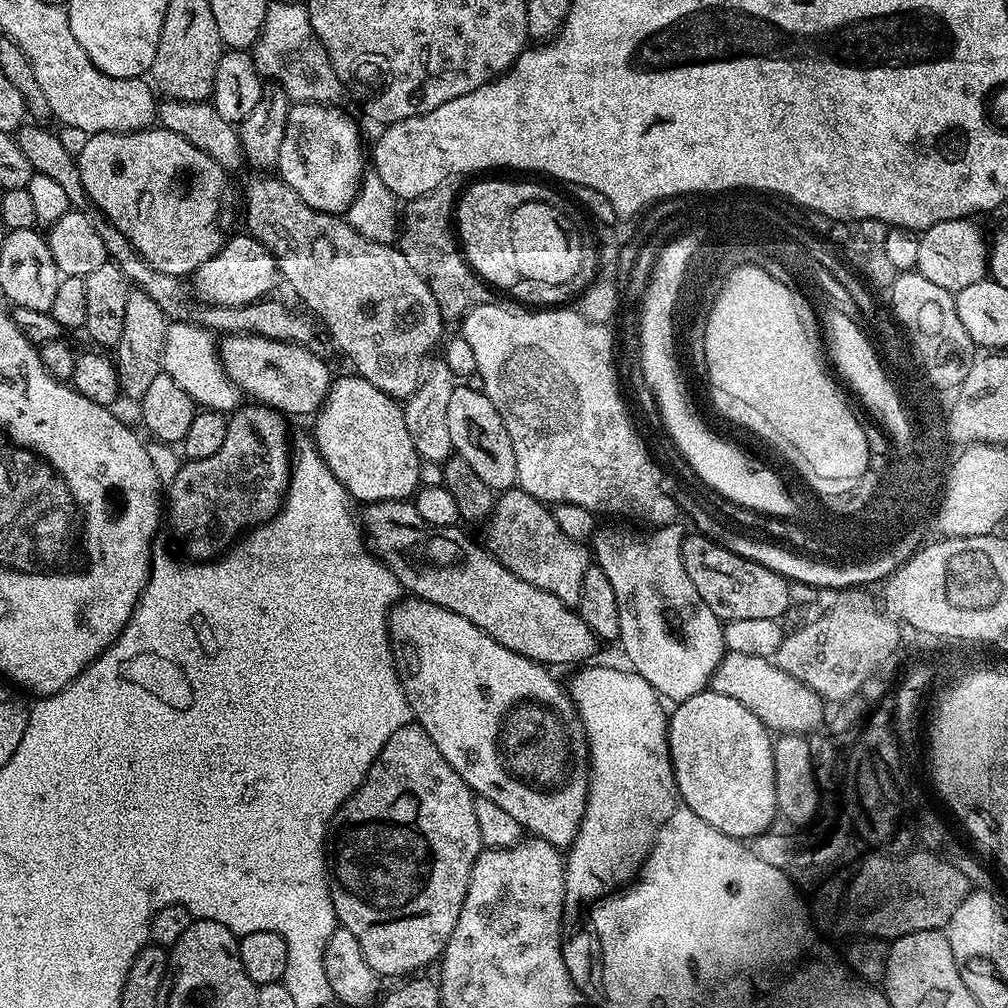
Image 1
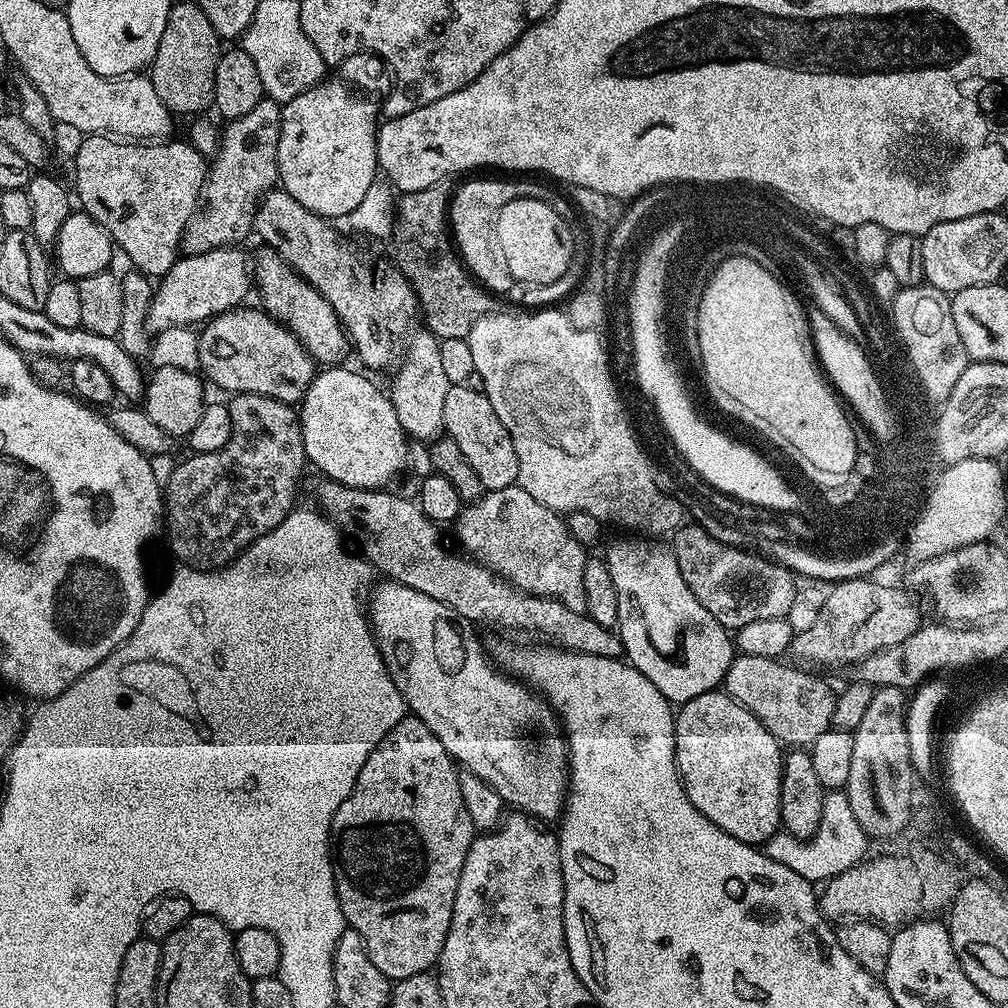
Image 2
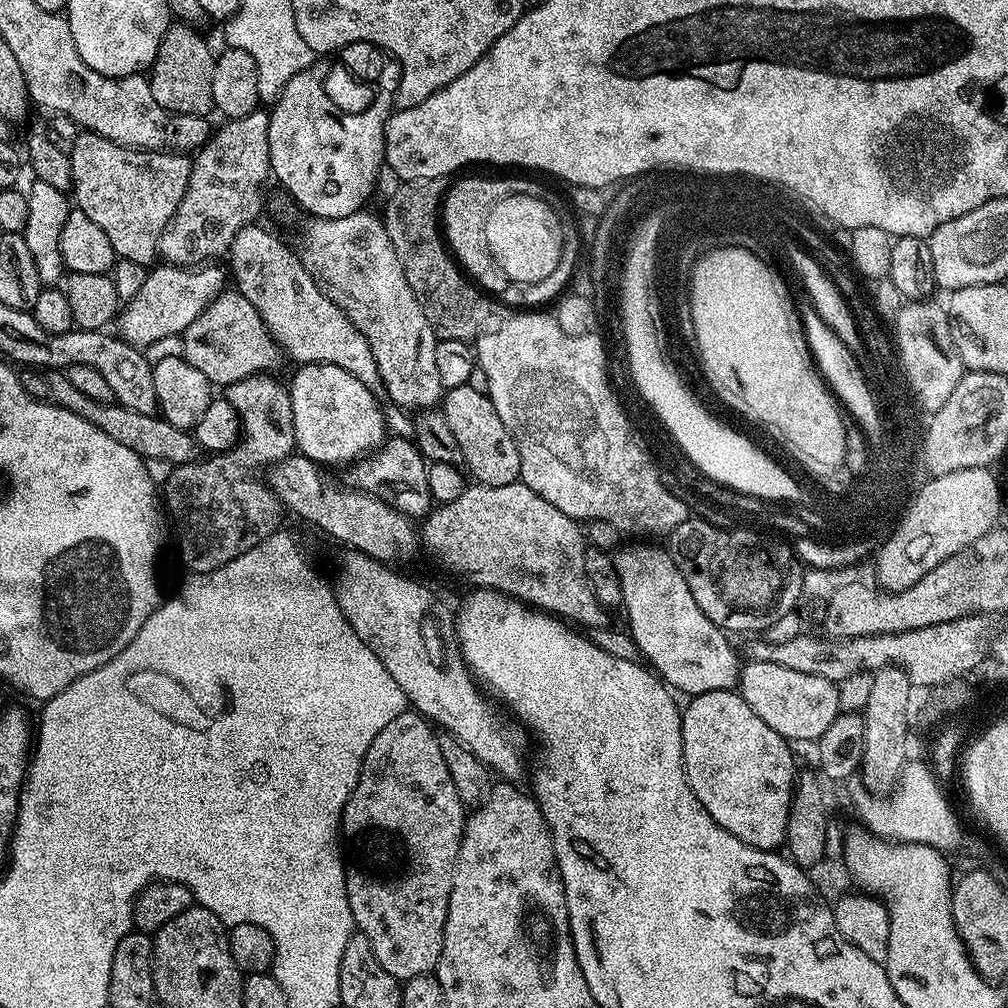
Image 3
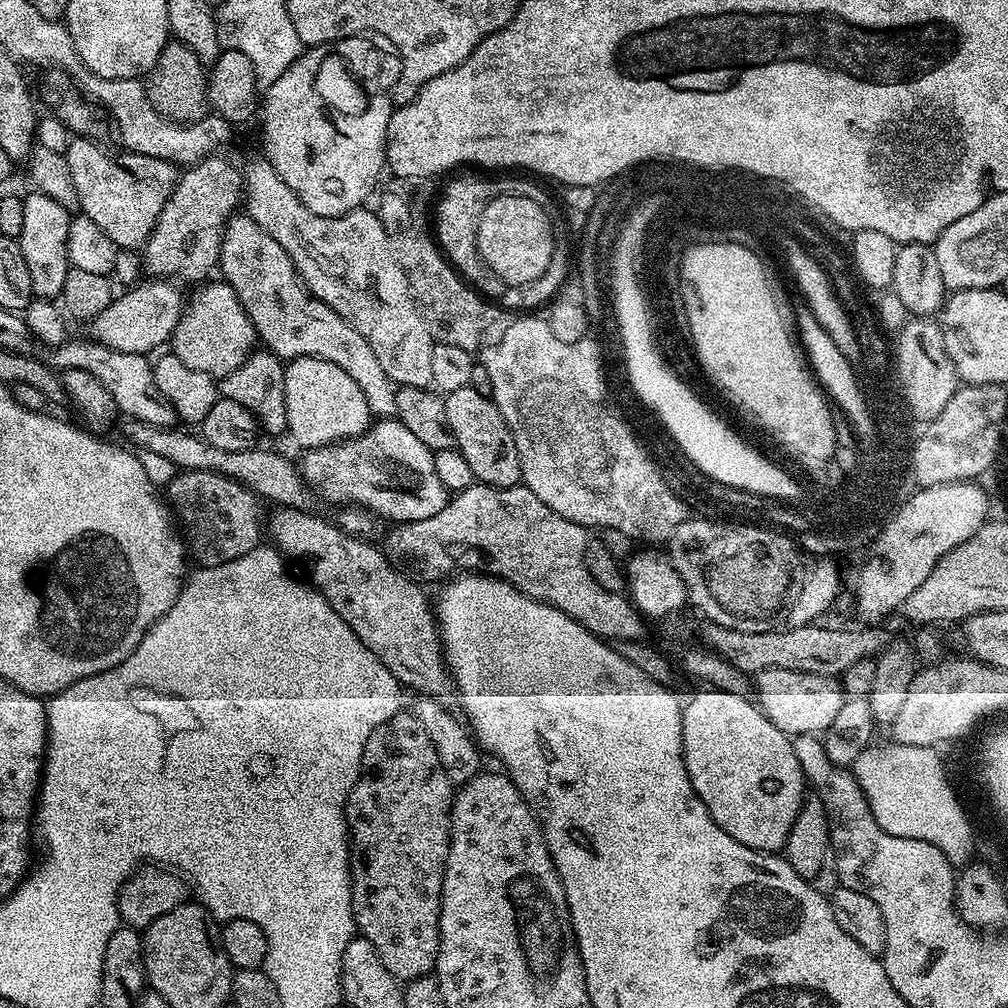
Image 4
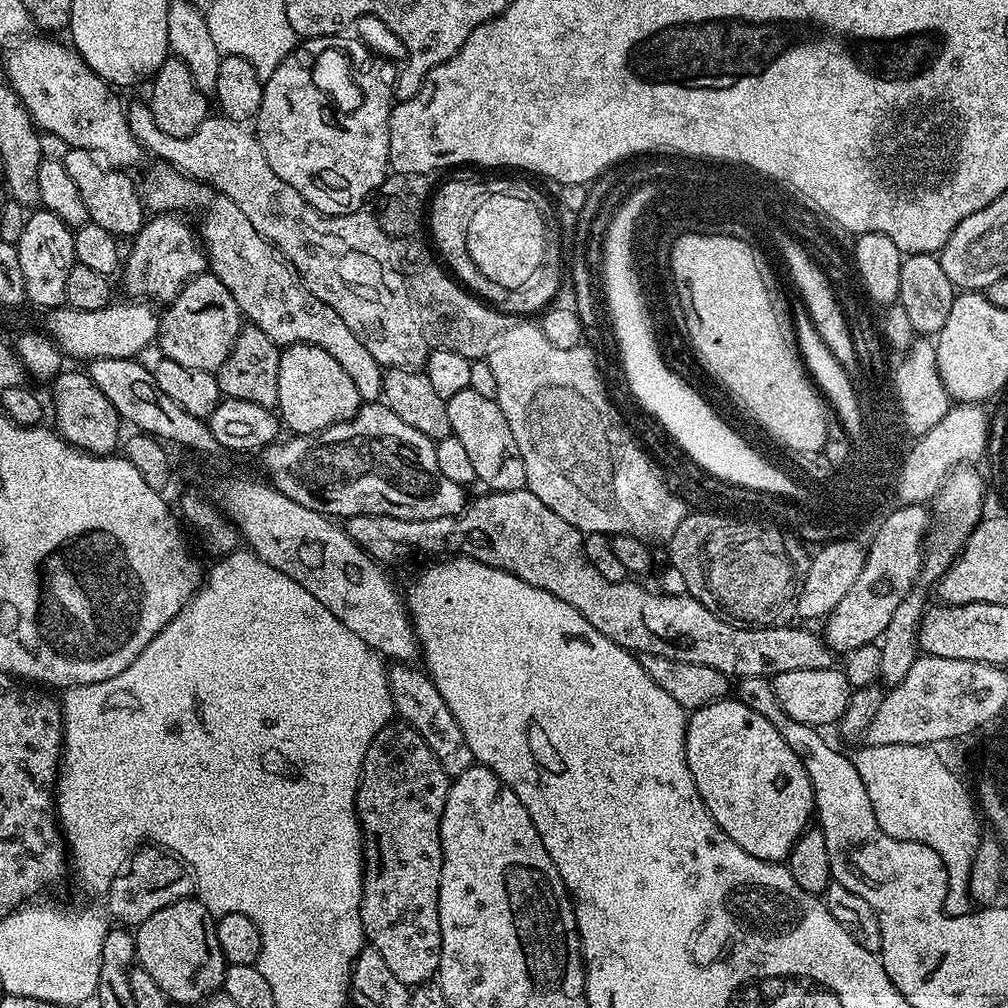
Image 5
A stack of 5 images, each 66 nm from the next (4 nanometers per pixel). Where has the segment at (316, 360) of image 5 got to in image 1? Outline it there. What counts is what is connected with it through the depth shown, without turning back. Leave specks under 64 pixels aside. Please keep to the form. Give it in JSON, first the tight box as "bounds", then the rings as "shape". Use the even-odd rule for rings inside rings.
{"bounds":[314,375,421,505],"shape":[[[337,375],[332,381],[332,388],[324,405],[314,417],[316,436],[314,442],[320,451],[320,456],[342,482],[342,486],[353,501],[364,500],[365,505],[377,504],[383,500],[408,500],[415,497],[417,488],[421,487],[420,455],[414,450],[414,442],[410,442],[410,430],[406,430],[406,418],[401,401],[395,396],[388,396],[378,386],[366,382],[360,376]]]}

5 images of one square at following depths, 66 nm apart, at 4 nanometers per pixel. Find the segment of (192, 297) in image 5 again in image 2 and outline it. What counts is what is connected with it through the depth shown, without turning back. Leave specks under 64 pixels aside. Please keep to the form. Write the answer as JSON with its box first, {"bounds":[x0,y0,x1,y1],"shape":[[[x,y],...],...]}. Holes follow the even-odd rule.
{"bounds":[196,307,317,406],"shape":[[[248,307],[231,308],[213,316],[199,329],[196,341],[203,375],[227,394],[250,392],[293,406],[299,405],[317,374],[316,361],[296,335],[279,320],[273,320],[259,307]]]}

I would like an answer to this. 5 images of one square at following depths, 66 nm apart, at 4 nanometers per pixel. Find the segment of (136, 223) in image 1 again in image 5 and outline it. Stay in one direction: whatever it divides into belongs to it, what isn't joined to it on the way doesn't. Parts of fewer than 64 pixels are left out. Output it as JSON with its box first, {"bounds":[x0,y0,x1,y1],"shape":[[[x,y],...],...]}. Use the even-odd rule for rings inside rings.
{"bounds":[63,148,146,237],"shape":[[[69,148],[63,161],[66,170],[70,173],[70,179],[78,185],[82,202],[86,202],[86,214],[89,221],[110,230],[110,234],[116,237],[135,237],[146,219],[142,192],[137,181],[135,184],[128,177],[127,171],[105,166],[93,153],[87,152],[84,148]]]}

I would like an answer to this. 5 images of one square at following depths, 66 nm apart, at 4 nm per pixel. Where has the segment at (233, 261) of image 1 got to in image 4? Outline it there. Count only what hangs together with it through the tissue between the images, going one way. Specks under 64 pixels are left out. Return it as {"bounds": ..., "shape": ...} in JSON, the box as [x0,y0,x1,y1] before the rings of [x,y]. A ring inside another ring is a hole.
{"bounds":[90,278,186,356],"shape":[[[156,278],[148,282],[152,284],[144,283],[129,287],[121,296],[119,293],[112,299],[110,306],[106,306],[102,314],[98,314],[98,318],[90,321],[91,339],[114,350],[139,356],[150,354],[154,346],[162,346],[171,341],[172,332],[178,326],[180,315],[186,307],[186,296],[183,296],[176,289],[179,287],[168,278]]]}

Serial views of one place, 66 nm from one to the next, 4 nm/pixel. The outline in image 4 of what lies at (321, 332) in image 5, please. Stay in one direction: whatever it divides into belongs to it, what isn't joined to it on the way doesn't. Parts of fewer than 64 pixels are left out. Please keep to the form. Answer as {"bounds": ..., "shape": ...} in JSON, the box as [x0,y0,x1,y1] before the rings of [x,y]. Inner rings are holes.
{"bounds":[218,214,397,417],"shape":[[[247,214],[233,216],[224,227],[218,272],[234,290],[234,294],[238,294],[250,322],[256,327],[259,343],[267,351],[273,352],[285,362],[297,360],[303,356],[317,356],[326,362],[334,362],[334,366],[346,370],[346,374],[354,378],[358,390],[366,394],[366,402],[370,406],[373,417],[395,417],[397,385],[392,383],[386,370],[382,370],[378,357],[374,355],[374,350],[370,350],[370,342],[366,342],[366,338],[362,338],[362,334],[358,334],[358,330],[354,330],[350,322],[343,320],[333,308],[326,306],[326,302],[318,299],[305,286],[300,271],[296,269],[294,262],[286,254],[286,250],[282,250],[282,246],[278,246],[274,238],[267,236],[262,226],[258,226],[258,222],[251,220]]]}

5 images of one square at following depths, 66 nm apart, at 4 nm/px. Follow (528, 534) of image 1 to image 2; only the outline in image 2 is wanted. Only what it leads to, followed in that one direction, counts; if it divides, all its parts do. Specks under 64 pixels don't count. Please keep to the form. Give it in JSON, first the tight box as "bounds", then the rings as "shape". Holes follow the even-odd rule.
{"bounds":[454,483,589,612],"shape":[[[515,483],[509,488],[493,492],[485,491],[476,500],[465,503],[454,521],[454,527],[457,540],[455,543],[467,555],[506,582],[510,582],[518,590],[535,596],[545,596],[551,600],[560,600],[562,606],[575,612],[584,611],[586,590],[582,587],[582,570],[586,570],[589,553],[571,533],[567,519],[561,513],[555,512],[550,506],[542,506],[538,498],[526,494],[526,490],[522,490],[519,484]]]}

